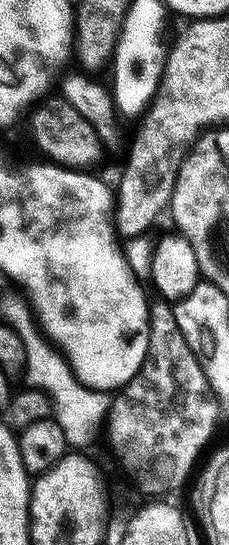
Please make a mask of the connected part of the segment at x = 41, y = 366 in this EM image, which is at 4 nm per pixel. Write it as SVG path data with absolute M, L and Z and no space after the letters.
M43 331L27 333L24 336L26 346L26 358L24 372L28 376L27 383L33 388L41 388L52 399L52 407L55 412L54 419L58 426L62 426L62 434L66 434L66 442L76 450L82 450L92 432L96 422L103 423L112 407L113 397L107 392L97 392L94 388L88 388L76 377L68 357L54 346L53 341L46 338Z

